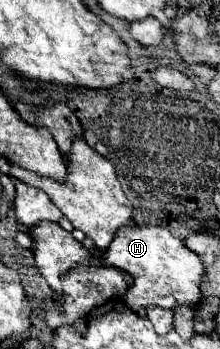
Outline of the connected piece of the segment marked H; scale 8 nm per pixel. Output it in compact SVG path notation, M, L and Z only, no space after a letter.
M138 225L120 227L108 249L100 253L100 259L104 265L118 267L134 277L130 297L124 297L126 305L134 313L148 305L174 309L176 303L196 305L198 299L202 299L200 291L200 283L204 277L202 261L164 227L138 227Z

